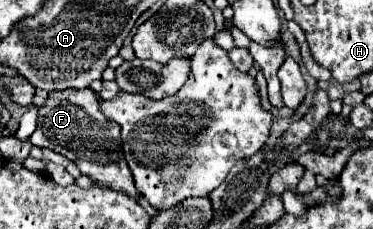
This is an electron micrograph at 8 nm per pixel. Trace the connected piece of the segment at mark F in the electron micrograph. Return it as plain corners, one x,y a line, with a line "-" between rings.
66,88
50,92
46,102
38,108
38,122
30,142
40,148
52,148
54,152
70,158
76,162
82,174
94,178
94,182
100,186
124,190
132,198
138,196
138,190
132,182
132,172
124,160
120,126
102,114
100,96
94,90

